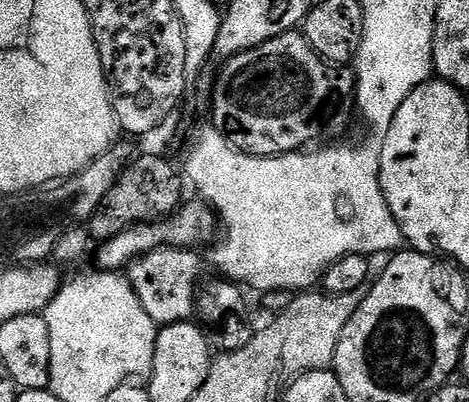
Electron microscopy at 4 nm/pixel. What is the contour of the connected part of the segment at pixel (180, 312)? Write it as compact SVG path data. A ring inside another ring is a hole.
M163 246L131 263L131 287L133 292L137 292L137 300L141 300L141 308L149 312L156 326L162 328L169 324L185 322L196 313L197 287L200 285L199 277L203 274L203 262L195 254L198 253L191 248Z

